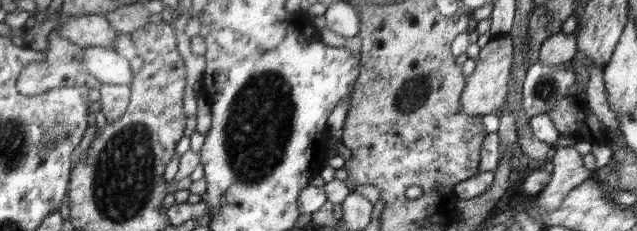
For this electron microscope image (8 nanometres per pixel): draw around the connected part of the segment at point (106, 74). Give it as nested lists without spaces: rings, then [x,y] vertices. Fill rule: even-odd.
[[[85,48],[84,63],[101,84],[130,85],[134,79],[130,60],[119,55],[113,48]]]

